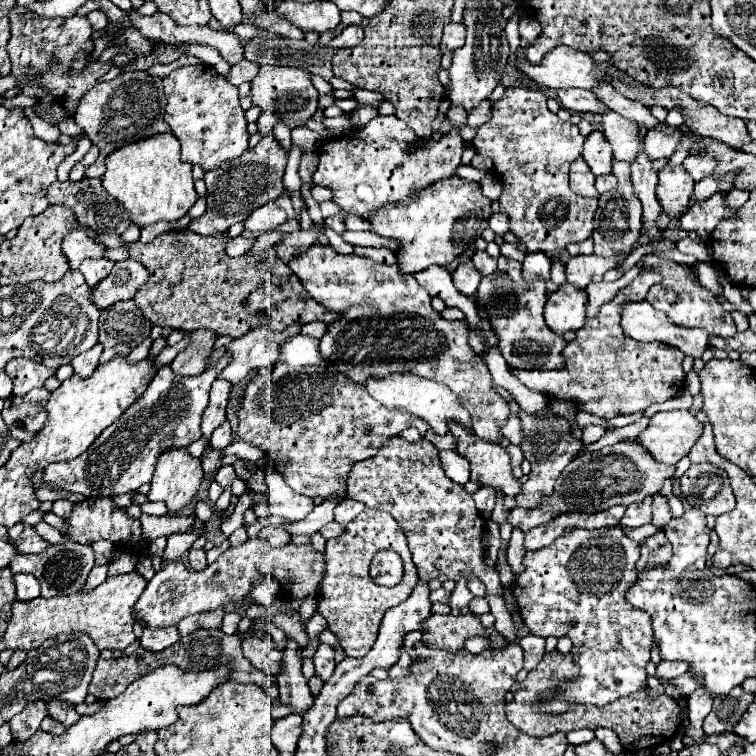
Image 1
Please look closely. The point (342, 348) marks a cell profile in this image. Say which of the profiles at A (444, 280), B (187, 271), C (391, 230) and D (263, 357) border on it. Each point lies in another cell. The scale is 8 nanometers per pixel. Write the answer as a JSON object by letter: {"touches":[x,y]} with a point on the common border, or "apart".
{"A":{"touches":[421,286]},"B":{"touches":[311,295]},"C":{"touches":[403,272]},"D":"apart"}

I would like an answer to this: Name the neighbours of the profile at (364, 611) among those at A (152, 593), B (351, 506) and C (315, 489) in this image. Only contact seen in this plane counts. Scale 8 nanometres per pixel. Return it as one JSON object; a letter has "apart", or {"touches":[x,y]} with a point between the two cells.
{"A":{"touches":[323,573]},"B":{"touches":[356,516]},"C":"apart"}

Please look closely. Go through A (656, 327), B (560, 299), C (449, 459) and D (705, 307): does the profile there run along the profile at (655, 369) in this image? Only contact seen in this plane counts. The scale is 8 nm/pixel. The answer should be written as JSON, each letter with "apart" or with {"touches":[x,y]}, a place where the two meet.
{"A":{"touches":[637,339]},"B":{"touches":[582,326]},"C":"apart","D":{"touches":[657,283]}}

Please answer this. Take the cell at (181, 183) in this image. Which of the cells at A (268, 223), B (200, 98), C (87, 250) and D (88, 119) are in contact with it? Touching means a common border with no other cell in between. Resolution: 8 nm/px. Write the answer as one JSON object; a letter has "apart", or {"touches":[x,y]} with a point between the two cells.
{"A":"apart","B":{"touches":[179,149]},"C":"apart","D":{"touches":[128,143]}}

